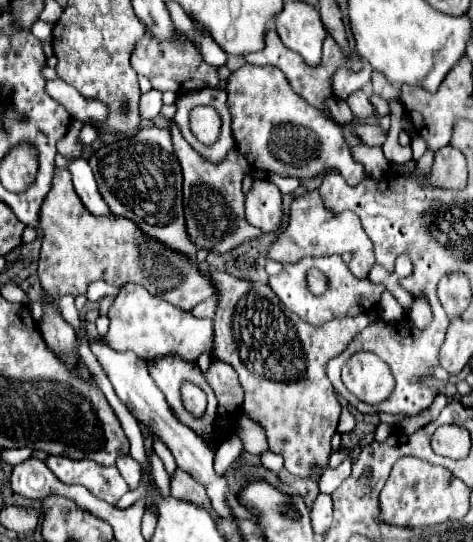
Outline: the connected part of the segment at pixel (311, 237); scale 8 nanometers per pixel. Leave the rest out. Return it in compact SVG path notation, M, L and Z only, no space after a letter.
M318 190L306 192L298 196L290 206L290 220L286 228L278 234L276 242L268 250L268 258L282 262L282 264L296 264L306 256L332 256L332 254L350 254L352 256L352 272L356 276L368 276L370 268L374 266L374 252L372 242L364 236L360 220L352 212L342 212L340 216L330 212Z

